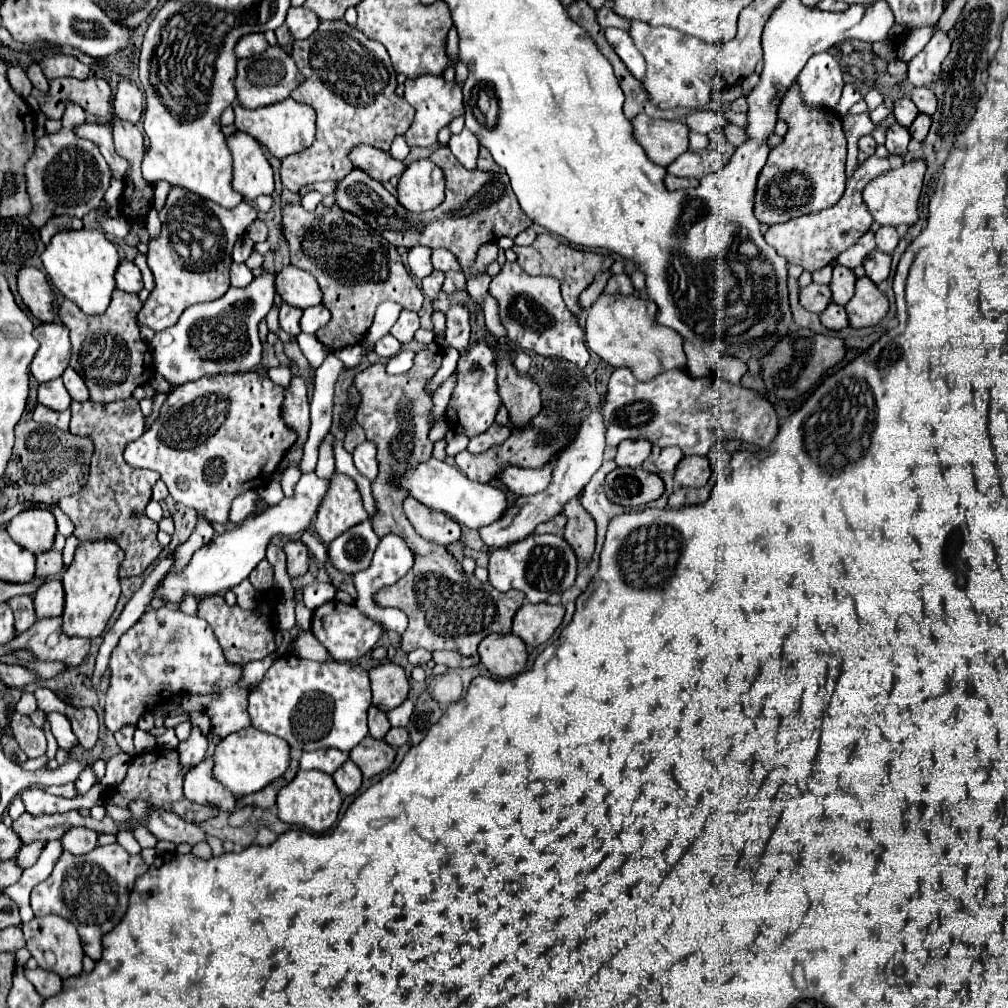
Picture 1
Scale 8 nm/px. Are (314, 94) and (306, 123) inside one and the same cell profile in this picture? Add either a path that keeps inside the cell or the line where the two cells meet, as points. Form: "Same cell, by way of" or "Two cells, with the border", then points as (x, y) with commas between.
Two cells, with the border (287, 158), (292, 154), (303, 152), (312, 146), (316, 135), (317, 120), (312, 106), (308, 106), (308, 104), (303, 102), (296, 102), (291, 97)

